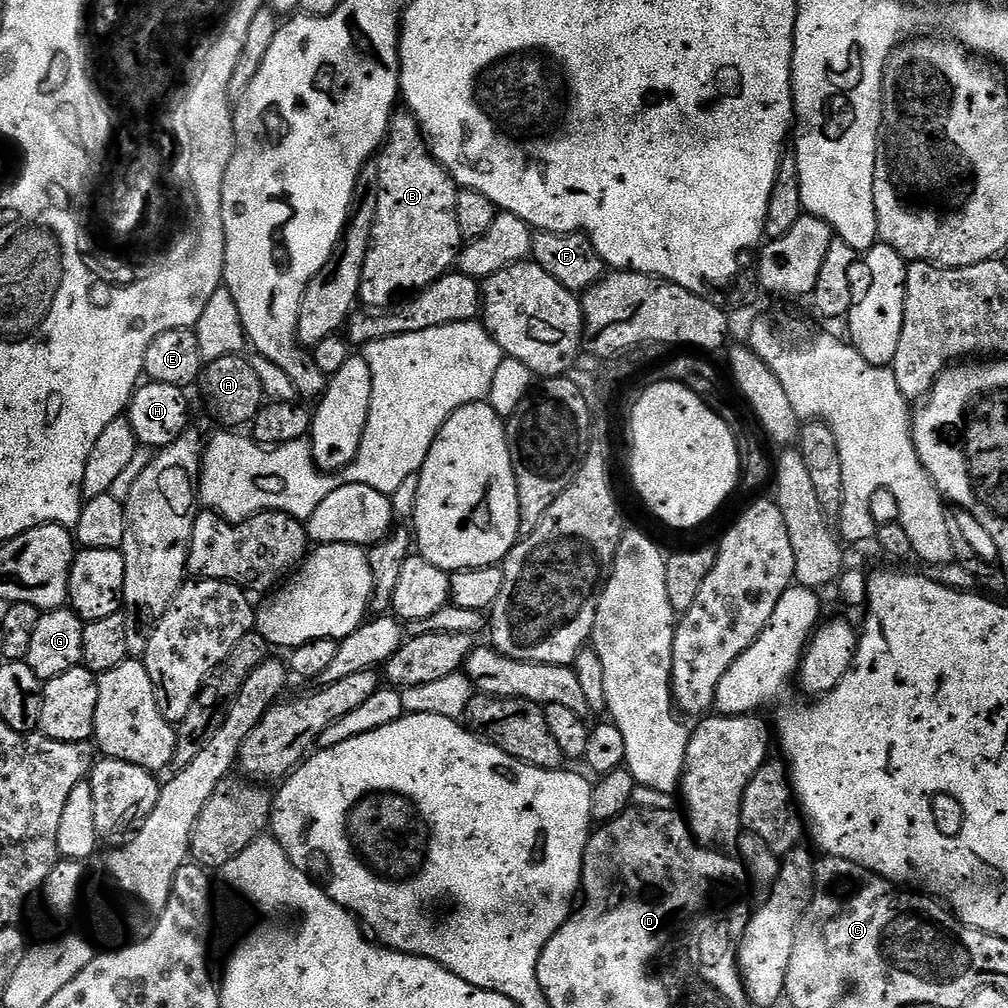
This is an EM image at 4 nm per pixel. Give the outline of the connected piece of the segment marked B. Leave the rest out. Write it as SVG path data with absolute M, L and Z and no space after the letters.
M393 111L392 121L388 124L388 135L385 136L383 145L379 149L375 165L380 193L370 246L362 270L358 300L365 309L384 310L393 303L392 296L398 295L399 292L415 294L421 288L430 286L438 278L447 276L453 271L460 255L462 237L458 230L456 209L458 185L449 172L432 156L432 152L428 149L428 141L420 131L420 123L411 112Z

